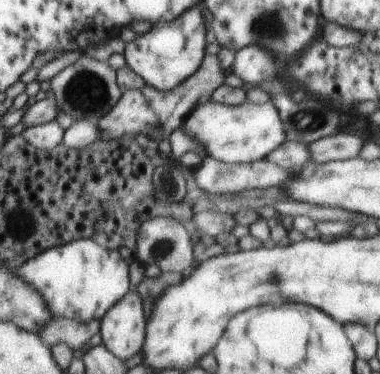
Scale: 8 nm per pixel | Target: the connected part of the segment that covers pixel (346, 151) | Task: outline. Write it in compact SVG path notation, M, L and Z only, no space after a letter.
M350 132L337 133L306 144L312 164L326 164L326 162L340 161L358 157L362 148L362 138Z

